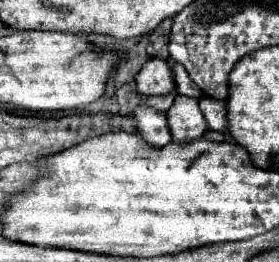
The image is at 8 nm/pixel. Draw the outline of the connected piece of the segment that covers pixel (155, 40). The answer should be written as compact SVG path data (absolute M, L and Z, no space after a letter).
M165 19L153 33L149 39L149 57L159 57L159 59L169 59L169 31L171 31L171 19Z

